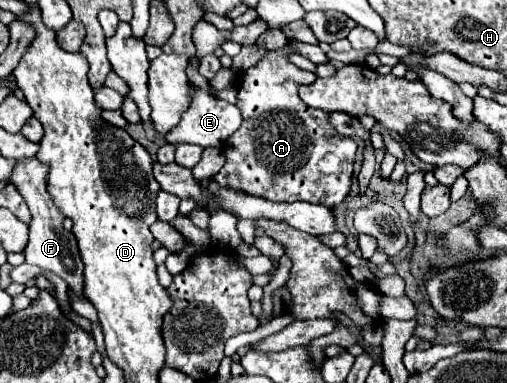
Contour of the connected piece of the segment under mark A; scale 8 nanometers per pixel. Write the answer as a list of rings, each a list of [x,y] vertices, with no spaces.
[[[287,43],[283,49],[269,51],[261,57],[257,65],[235,75],[237,87],[237,107],[241,109],[243,123],[241,127],[225,141],[225,165],[213,177],[221,187],[237,187],[239,191],[249,191],[249,195],[259,195],[269,201],[293,203],[322,204],[333,208],[343,203],[351,189],[351,173],[353,173],[353,157],[357,151],[357,143],[351,137],[337,135],[337,131],[329,123],[329,113],[323,109],[307,107],[299,97],[299,87],[315,81],[315,75],[309,71],[301,71],[293,67],[289,55],[295,53],[293,45]]]

